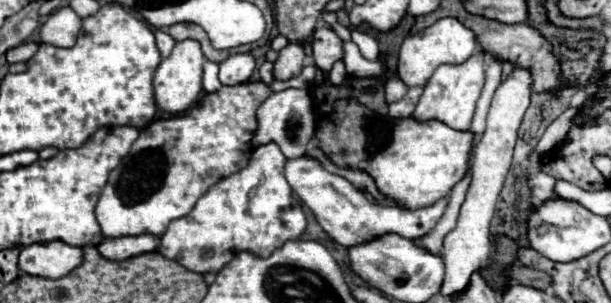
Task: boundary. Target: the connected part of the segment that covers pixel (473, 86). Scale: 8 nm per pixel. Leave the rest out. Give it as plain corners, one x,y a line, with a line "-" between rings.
482,50
472,54
462,64
442,64
436,68
432,78
424,86
420,102
414,110
414,118
420,122
440,120
452,126
454,130
470,130
482,86
484,86
484,52

